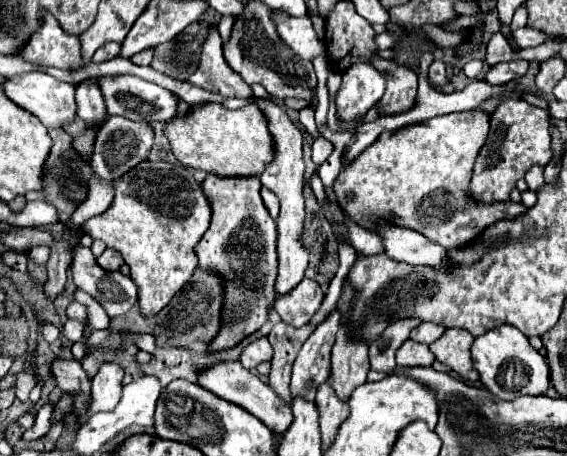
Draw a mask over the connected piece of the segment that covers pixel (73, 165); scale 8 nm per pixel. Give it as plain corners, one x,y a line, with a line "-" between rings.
49,129
49,135
53,139
53,149
51,149
51,153
47,157
47,163
45,163
45,187
41,191
37,191
37,193
27,193
25,199
27,201
43,199
47,203
53,203
55,209
57,209
57,213
59,213
59,221
65,223
71,217
71,213
77,209
77,205
73,205
71,201
67,201
61,195
61,187
63,189
77,189
79,185
85,185
91,179
93,171
91,171
91,163
89,161
83,161
77,155
77,151
71,147
71,141
73,141
71,135
67,135
63,129

